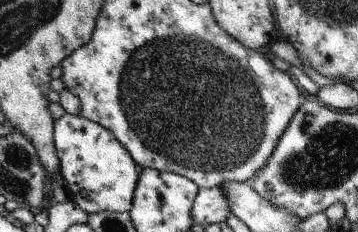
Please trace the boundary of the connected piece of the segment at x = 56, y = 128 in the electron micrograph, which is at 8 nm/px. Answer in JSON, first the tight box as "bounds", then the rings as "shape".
{"bounds":[52,113,140,215],"shape":[[[65,113],[52,125],[58,172],[64,180],[67,200],[88,215],[103,211],[127,213],[140,168],[123,145],[109,130],[81,115]]]}

